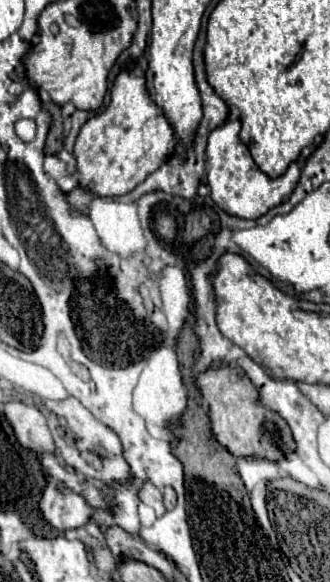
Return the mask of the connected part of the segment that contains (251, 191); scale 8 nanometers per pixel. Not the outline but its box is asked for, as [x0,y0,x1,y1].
[206,118,302,220]

